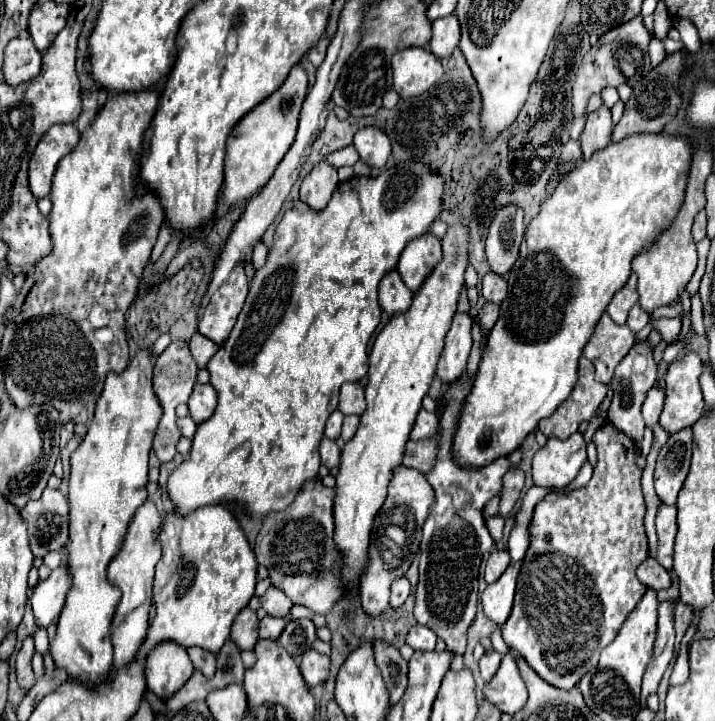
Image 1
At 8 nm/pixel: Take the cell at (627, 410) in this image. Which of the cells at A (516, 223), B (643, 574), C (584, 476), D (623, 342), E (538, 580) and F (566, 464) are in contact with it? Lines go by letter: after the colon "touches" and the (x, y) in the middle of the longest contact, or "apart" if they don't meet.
A: apart
B: apart
C: apart
D: touches (621, 361)
E: touches (622, 431)
F: apart

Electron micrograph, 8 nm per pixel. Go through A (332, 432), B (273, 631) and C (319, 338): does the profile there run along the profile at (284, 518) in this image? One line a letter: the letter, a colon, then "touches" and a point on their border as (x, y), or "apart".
A: apart
B: apart
C: touches (292, 500)

